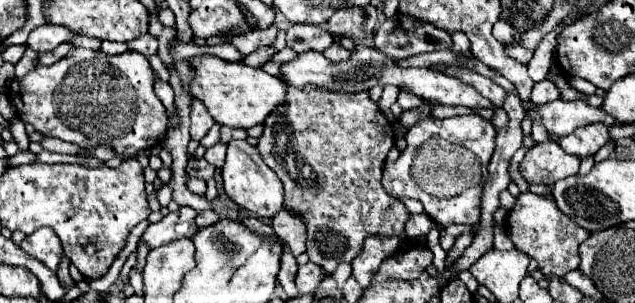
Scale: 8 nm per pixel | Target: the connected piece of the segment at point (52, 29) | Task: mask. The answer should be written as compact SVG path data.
M45 23L45 25L39 25L37 29L31 31L31 35L29 35L29 39L27 39L27 45L29 45L35 53L47 53L47 51L57 49L57 47L59 47L61 43L65 43L69 37L76 35L76 33L73 33L67 27Z

